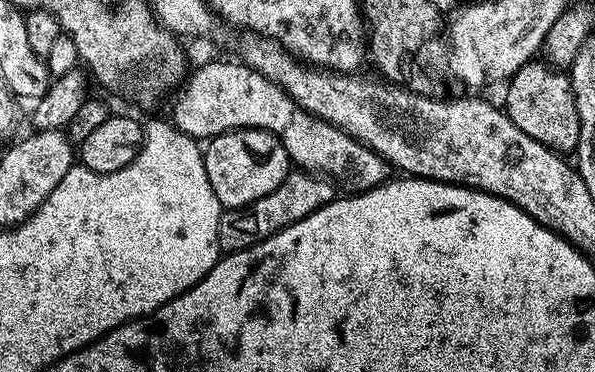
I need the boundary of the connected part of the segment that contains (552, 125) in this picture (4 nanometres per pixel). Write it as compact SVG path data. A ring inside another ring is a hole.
M543 61L526 63L512 79L506 80L507 116L521 129L521 133L529 133L533 141L541 141L541 145L560 153L574 152L579 145L579 114L577 101L571 88L571 76Z

